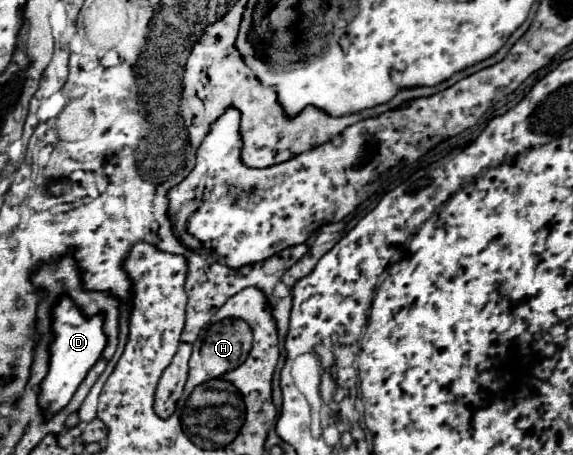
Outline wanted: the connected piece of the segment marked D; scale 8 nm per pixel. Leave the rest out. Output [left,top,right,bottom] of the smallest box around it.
[38,296,106,416]

